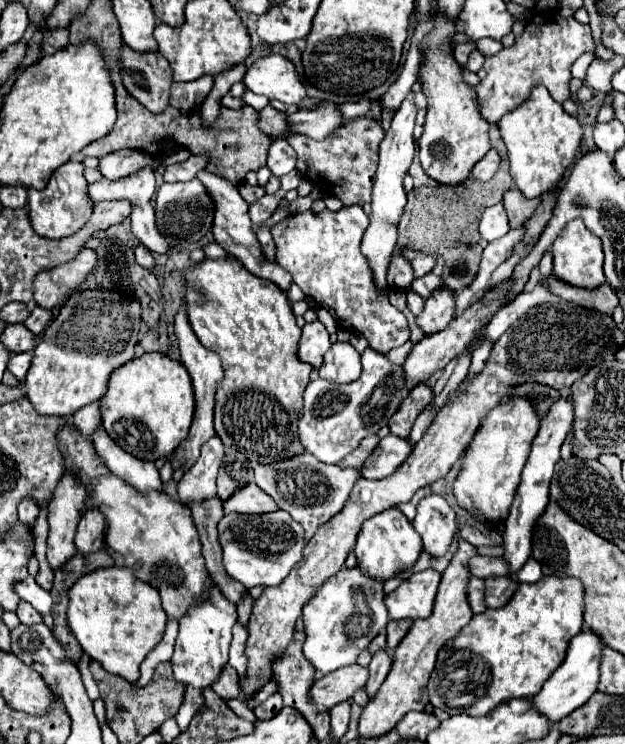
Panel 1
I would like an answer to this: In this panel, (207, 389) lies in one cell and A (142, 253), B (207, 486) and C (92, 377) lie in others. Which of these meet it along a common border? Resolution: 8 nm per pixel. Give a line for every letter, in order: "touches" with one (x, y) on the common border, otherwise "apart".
A: apart
B: touches (199, 452)
C: apart

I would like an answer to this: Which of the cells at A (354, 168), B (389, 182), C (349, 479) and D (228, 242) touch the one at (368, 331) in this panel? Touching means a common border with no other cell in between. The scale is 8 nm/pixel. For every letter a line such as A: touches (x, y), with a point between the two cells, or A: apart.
A: touches (354, 203)
B: touches (368, 260)
C: apart
D: touches (286, 270)

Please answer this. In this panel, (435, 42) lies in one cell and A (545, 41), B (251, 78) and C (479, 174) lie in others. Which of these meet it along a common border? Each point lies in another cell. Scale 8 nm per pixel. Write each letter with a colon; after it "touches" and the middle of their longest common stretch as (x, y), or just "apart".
A: touches (479, 107)
B: apart
C: touches (479, 160)

